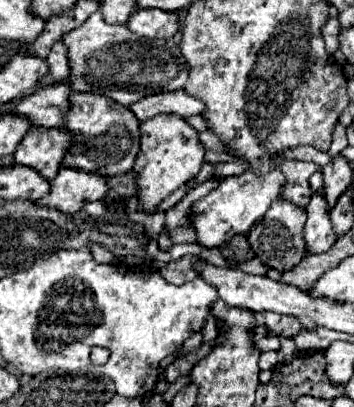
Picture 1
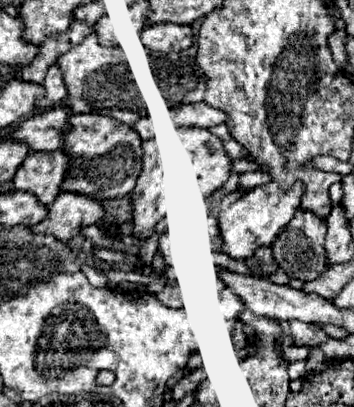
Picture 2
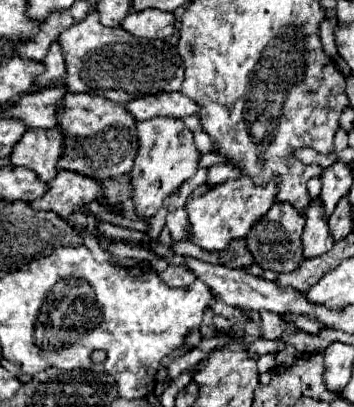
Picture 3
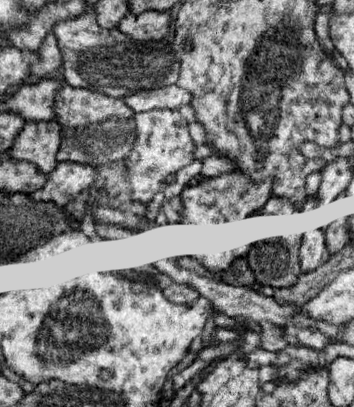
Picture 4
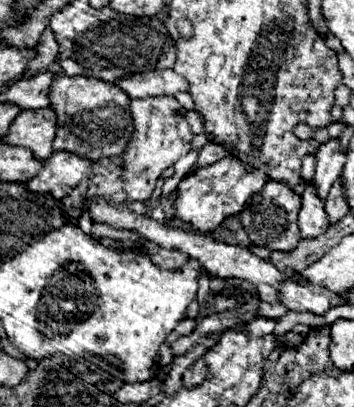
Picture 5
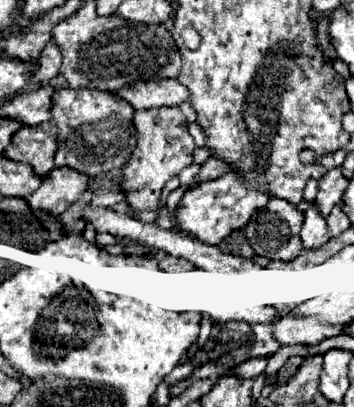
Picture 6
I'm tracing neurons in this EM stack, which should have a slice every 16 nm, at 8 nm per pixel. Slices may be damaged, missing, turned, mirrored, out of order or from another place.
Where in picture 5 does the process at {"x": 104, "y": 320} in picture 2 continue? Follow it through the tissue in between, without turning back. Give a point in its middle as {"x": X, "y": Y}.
{"x": 118, "y": 304}

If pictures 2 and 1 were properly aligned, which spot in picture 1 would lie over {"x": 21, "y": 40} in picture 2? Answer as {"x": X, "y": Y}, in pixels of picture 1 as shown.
{"x": 26, "y": 15}

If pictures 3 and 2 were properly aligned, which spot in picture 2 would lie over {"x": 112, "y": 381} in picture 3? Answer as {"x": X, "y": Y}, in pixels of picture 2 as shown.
{"x": 121, "y": 402}

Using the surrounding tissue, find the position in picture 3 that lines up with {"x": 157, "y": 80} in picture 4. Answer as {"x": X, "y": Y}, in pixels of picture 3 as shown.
{"x": 159, "y": 84}

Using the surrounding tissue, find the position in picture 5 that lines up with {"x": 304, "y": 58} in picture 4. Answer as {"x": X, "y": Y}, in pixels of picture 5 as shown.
{"x": 299, "y": 40}

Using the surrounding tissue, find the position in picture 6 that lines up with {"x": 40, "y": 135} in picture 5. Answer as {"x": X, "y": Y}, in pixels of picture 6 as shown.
{"x": 42, "y": 150}

